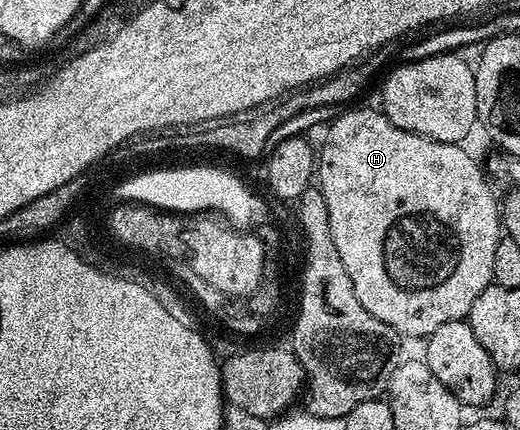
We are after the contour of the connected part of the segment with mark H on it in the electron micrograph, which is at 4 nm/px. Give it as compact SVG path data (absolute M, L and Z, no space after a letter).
M357 107L354 111L341 111L324 131L325 140L322 141L321 147L319 143L315 179L323 193L323 201L327 201L327 217L331 217L331 237L335 237L335 249L339 249L339 257L343 257L343 269L347 269L347 277L351 277L355 297L359 297L363 309L367 309L371 317L379 317L379 321L391 325L391 329L397 332L398 336L410 335L418 341L435 333L435 329L447 321L465 319L471 305L475 305L475 297L479 297L479 293L483 293L483 289L487 289L493 282L491 264L495 261L495 245L499 245L503 238L499 199L498 196L493 196L493 191L489 188L490 180L482 164L480 167L464 151L464 146L431 141L427 137L391 125L389 118L380 109L372 111L369 107Z

